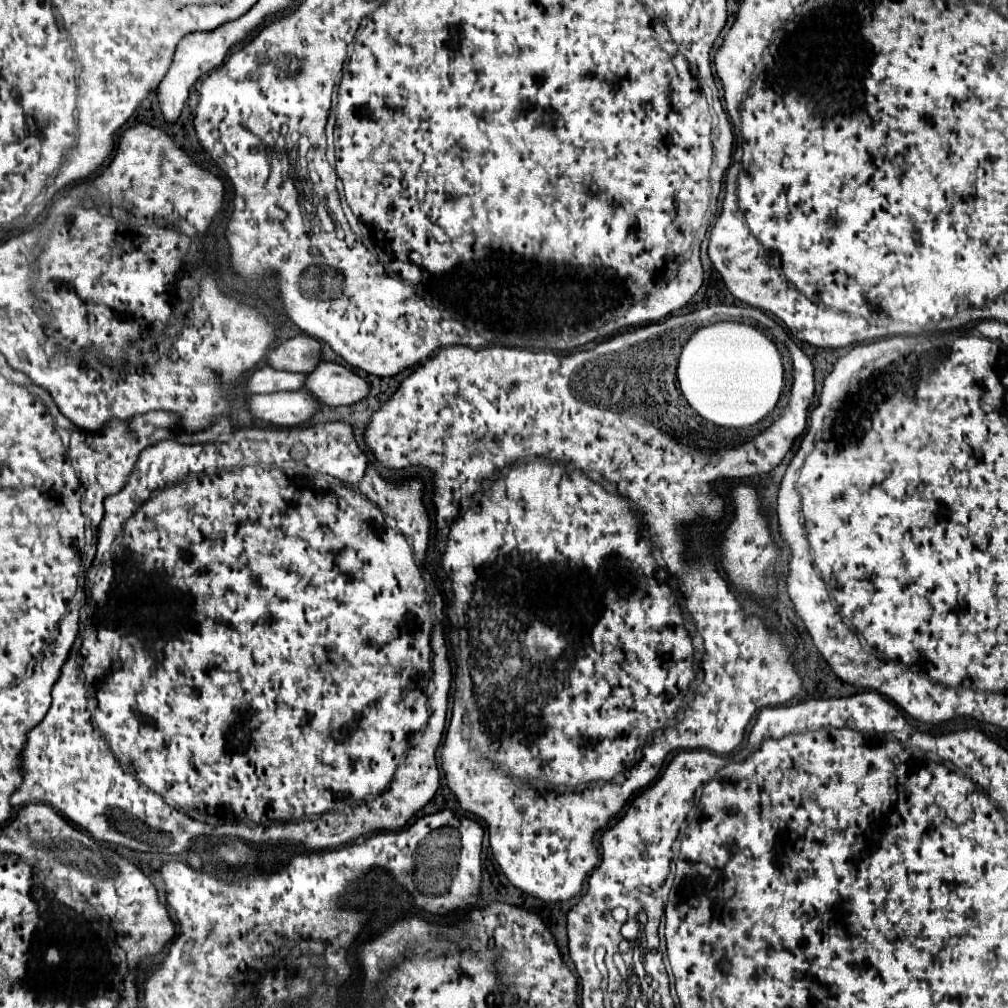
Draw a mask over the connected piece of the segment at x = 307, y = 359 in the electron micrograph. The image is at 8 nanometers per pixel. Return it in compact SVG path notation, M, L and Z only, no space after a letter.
M295 335L267 355L267 365L279 371L291 373L309 373L321 361L319 343L309 335Z

